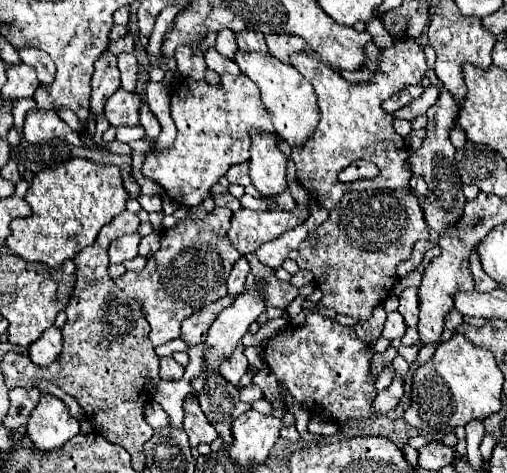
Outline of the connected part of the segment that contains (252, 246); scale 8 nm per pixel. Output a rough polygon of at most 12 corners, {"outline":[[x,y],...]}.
{"outline":[[300,204],[292,212],[242,208],[228,238],[240,254],[304,224]]}

